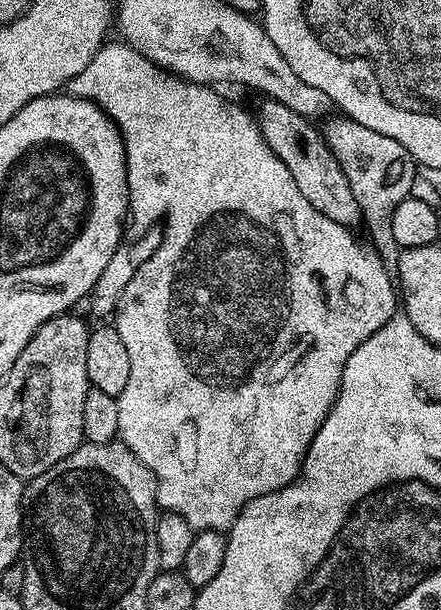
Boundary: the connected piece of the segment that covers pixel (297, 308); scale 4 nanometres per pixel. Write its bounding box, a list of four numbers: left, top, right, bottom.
[68,40,400,532]

